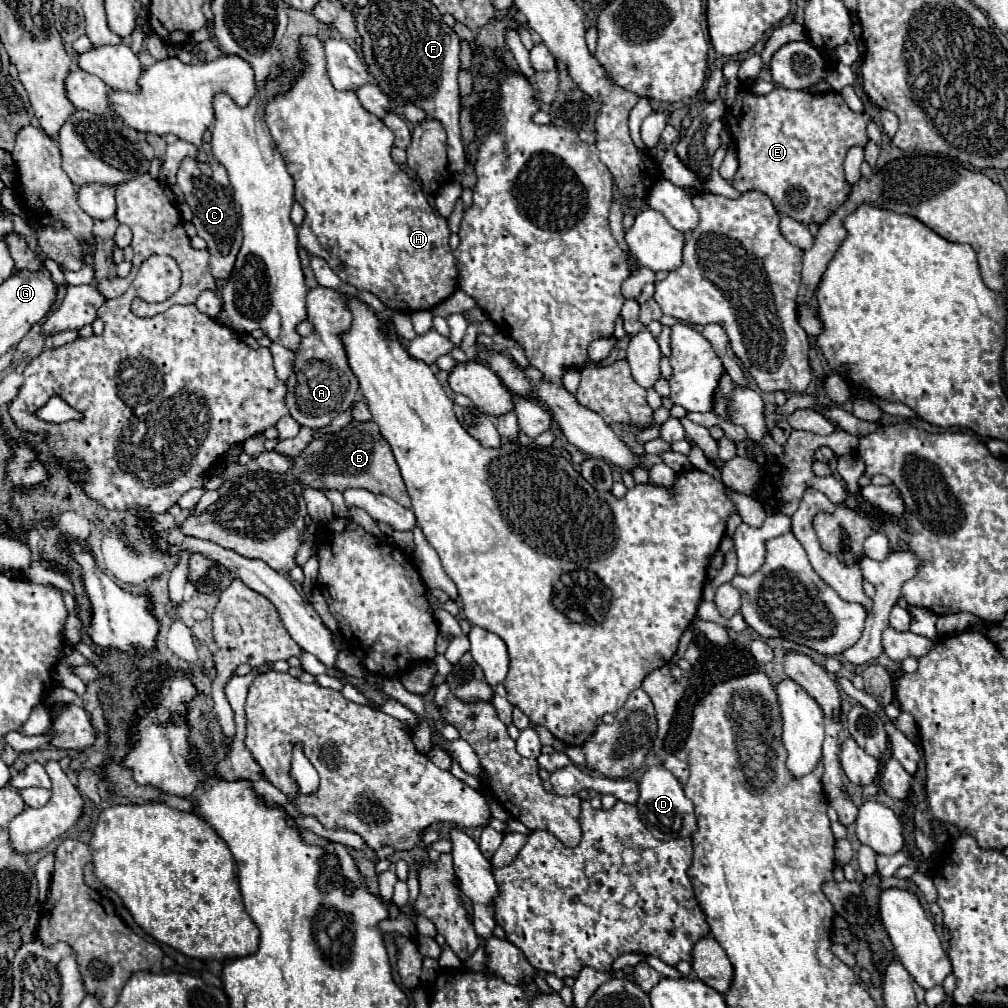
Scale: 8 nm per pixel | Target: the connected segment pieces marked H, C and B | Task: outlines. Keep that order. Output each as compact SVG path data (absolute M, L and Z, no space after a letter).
M302 37L302 45L304 45L304 61L306 61L306 69L304 69L304 75L294 83L294 87L280 95L280 97L274 97L268 105L266 105L266 125L270 129L270 135L276 143L276 149L280 151L286 167L288 167L288 173L292 175L294 179L294 199L304 207L306 211L306 217L304 217L304 223L298 231L298 241L300 245L310 251L310 255L314 257L322 257L330 269L342 279L342 283L348 283L360 291L368 291L372 295L376 295L388 309L394 309L394 311L402 311L402 313L414 313L414 311L420 311L420 309L432 309L436 307L438 303L446 301L456 289L458 289L458 269L456 269L456 259L452 255L452 249L448 245L448 237L450 237L450 229L448 229L448 221L444 217L440 217L434 207L430 207L422 187L412 181L390 157L390 151L392 151L392 143L394 143L394 135L392 131L374 115L370 115L358 101L356 93L350 93L350 91L338 91L332 87L330 79L328 79L328 73L326 73L326 59L324 59L324 45L318 37Z
M184 159L178 169L178 187L184 193L184 201L194 211L192 223L210 251L210 273L214 279L228 279L242 243L242 231L238 227L238 211L234 205L234 195L230 187L222 187L214 179L200 173L196 161Z
M352 421L344 431L336 435L320 435L314 437L308 447L292 459L292 475L310 489L336 489L344 491L350 487L368 489L372 493L388 495L402 507L410 507L410 497L406 493L406 485L402 481L400 469L396 465L394 453L388 441L380 435L378 425L374 421L358 423Z

